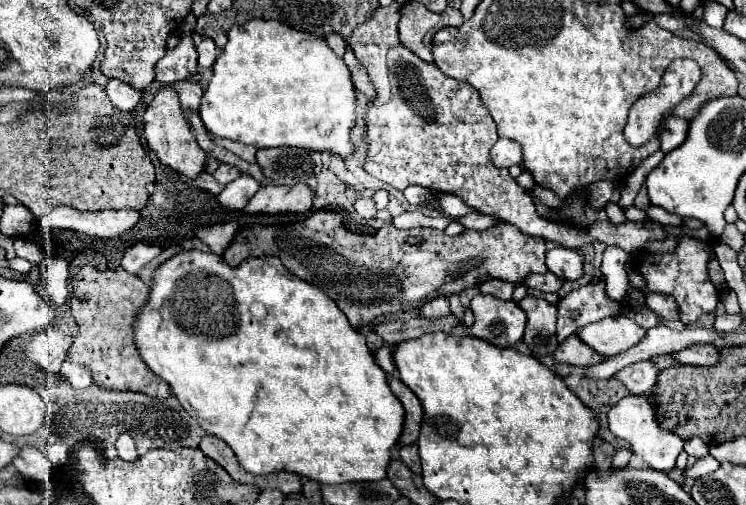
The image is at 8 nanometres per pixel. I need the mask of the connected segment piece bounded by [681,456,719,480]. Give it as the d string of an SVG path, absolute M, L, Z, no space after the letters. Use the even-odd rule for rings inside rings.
M705 456L705 458L699 458L693 466L683 468L681 474L683 474L683 478L687 480L687 478L699 478L699 476L711 474L711 472L715 472L717 468L719 468L719 462L717 462L715 458L711 458L711 456Z

